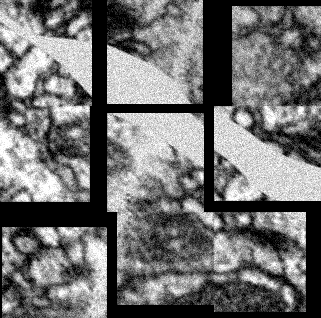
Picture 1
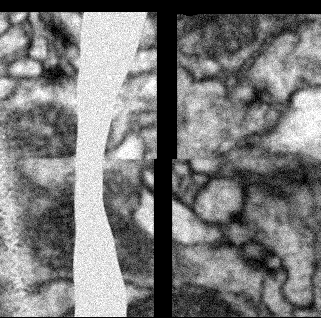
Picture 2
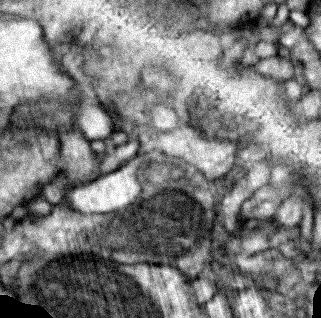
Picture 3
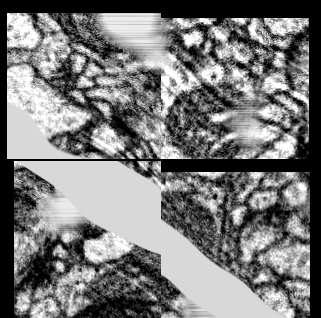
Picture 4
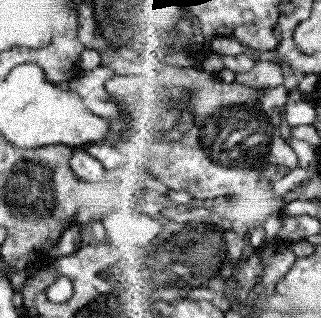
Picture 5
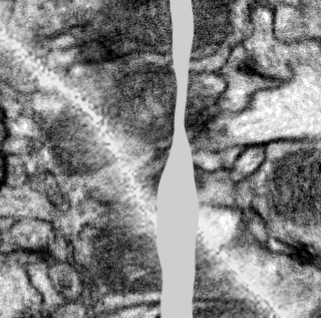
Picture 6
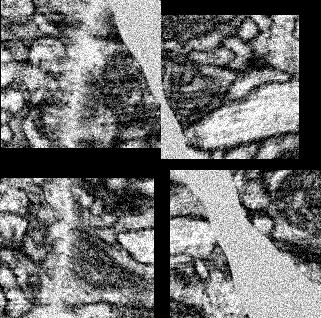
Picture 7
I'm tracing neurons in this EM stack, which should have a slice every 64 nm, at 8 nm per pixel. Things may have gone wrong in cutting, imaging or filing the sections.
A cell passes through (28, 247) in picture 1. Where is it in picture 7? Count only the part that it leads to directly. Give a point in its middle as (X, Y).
(14, 227)

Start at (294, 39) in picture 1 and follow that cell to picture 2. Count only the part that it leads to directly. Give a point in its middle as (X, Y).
(243, 93)

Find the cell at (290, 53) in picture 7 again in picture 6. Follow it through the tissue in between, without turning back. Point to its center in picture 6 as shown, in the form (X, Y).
(268, 56)

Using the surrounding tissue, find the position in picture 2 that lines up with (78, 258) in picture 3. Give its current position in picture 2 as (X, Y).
(200, 294)

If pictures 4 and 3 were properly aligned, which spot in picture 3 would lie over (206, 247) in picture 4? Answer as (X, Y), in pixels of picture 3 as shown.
(191, 241)

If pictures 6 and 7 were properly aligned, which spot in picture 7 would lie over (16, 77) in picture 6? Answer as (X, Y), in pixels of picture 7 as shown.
(15, 45)

